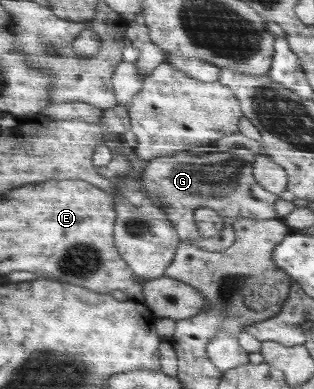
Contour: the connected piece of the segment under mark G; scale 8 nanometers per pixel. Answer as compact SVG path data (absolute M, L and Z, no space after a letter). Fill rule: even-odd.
M234 148L230 152L192 155L189 151L177 152L172 156L160 156L148 161L142 174L143 189L150 200L166 212L172 220L180 242L194 242L197 247L210 252L222 252L235 244L235 222L239 219L271 220L277 219L274 203L279 199L276 193L260 185L255 179L254 164L256 154L249 148ZM210 208L224 219L224 229L220 234L205 238L200 237L198 227L193 220L196 209Z

